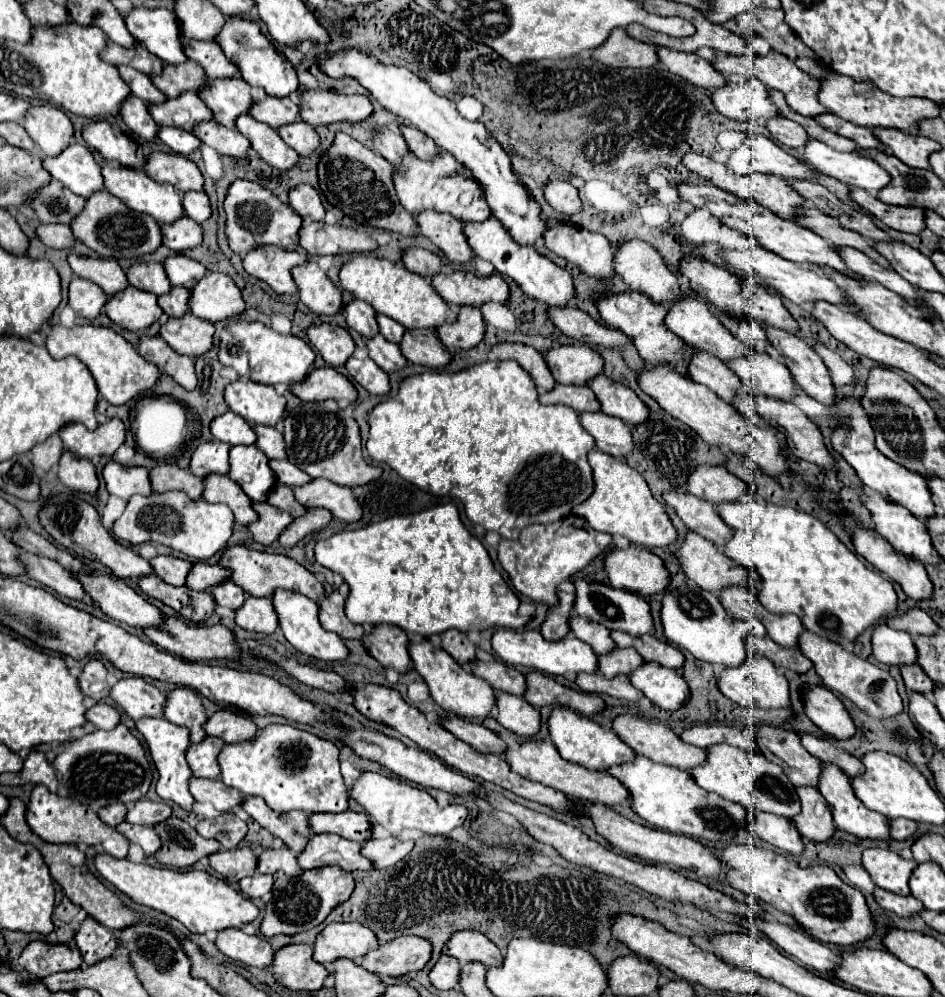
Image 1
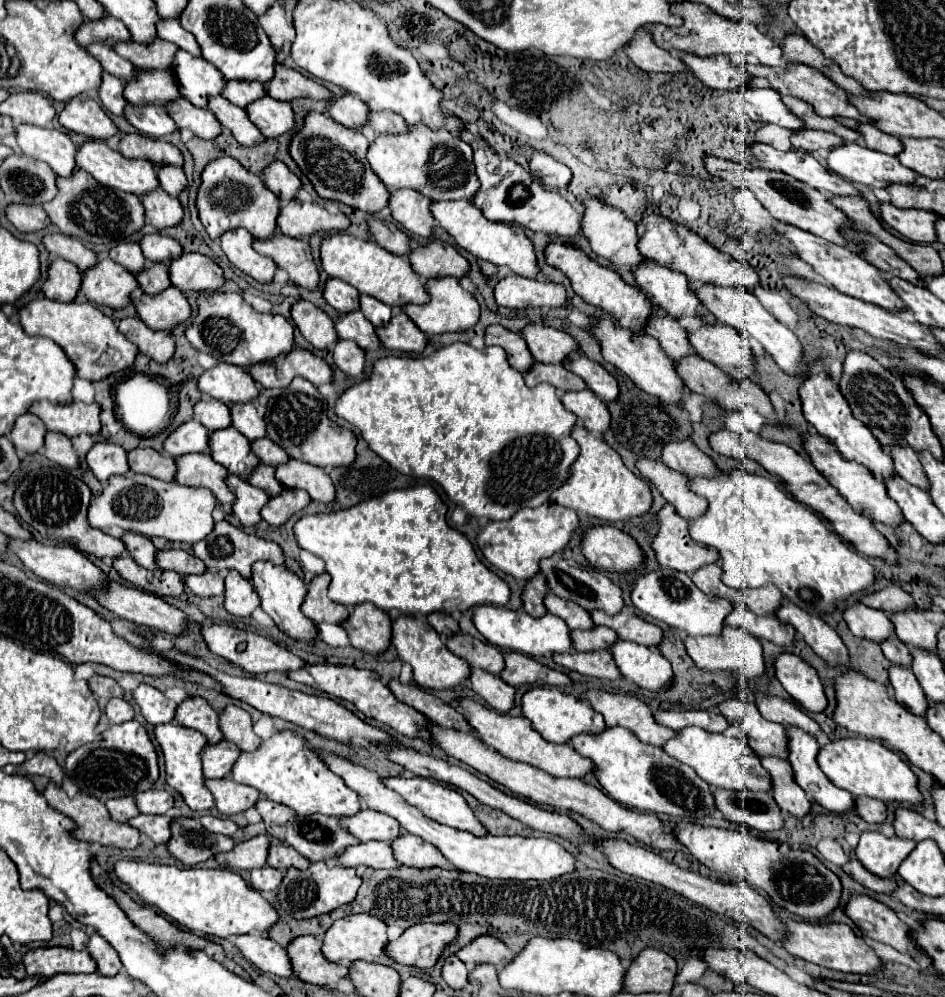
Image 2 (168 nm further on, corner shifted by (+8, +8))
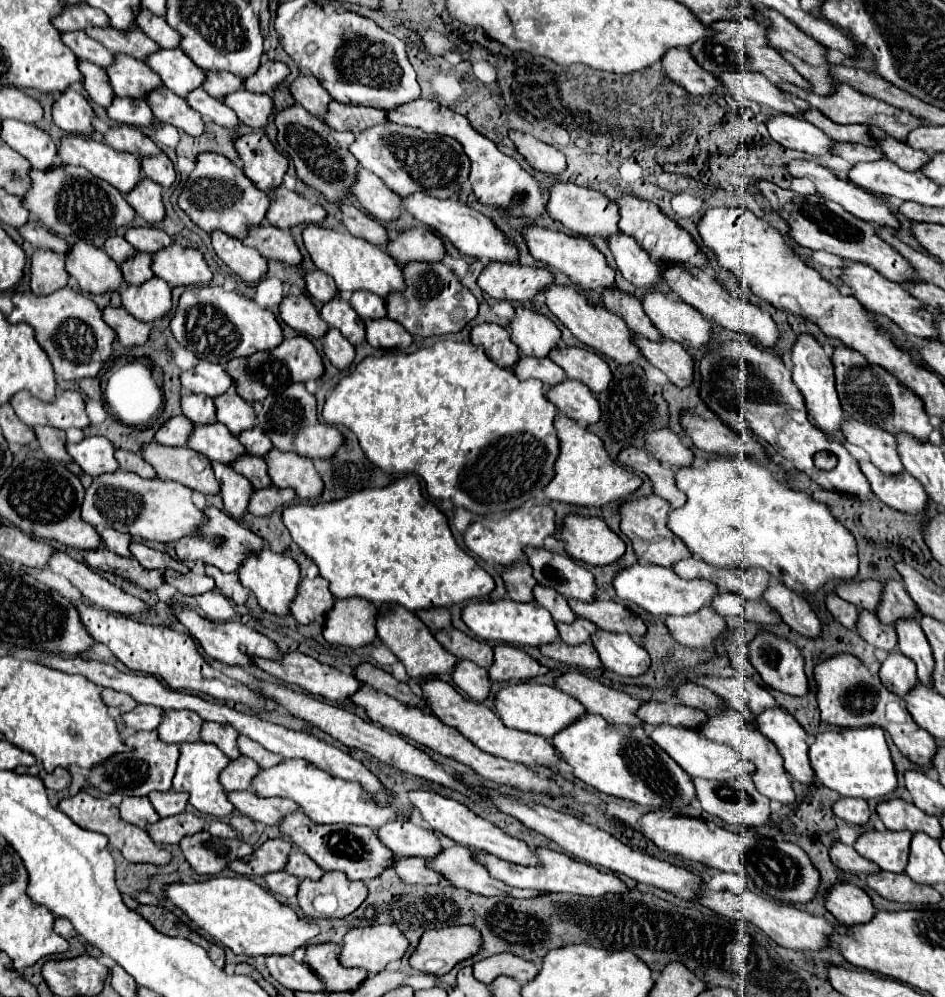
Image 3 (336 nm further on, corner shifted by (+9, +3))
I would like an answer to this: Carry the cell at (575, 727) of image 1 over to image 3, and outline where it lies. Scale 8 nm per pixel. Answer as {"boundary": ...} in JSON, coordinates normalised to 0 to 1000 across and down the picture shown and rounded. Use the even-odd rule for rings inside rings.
{"boundary":[[[562,683],[530,689],[524,697],[522,709],[537,729],[558,733],[564,737],[572,737],[577,741],[583,741],[587,735],[592,735],[592,731],[600,729],[602,723],[608,723],[611,719],[619,715],[617,707],[608,699],[583,687],[572,687],[572,685],[562,685]]]}

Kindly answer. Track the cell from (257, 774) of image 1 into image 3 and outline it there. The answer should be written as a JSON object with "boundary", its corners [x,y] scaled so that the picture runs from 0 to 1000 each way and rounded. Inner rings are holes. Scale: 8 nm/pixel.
{"boundary":[[[304,761],[291,771],[278,771],[274,775],[274,781],[270,781],[266,793],[276,799],[310,801],[331,823],[338,825],[374,825],[374,827],[388,827],[395,831],[401,831],[403,827],[418,821],[431,821],[437,817],[439,811],[433,803],[424,803],[418,795],[414,795],[410,807],[399,807],[380,785],[359,783],[350,779],[346,773],[335,771],[333,767],[321,761]]]}

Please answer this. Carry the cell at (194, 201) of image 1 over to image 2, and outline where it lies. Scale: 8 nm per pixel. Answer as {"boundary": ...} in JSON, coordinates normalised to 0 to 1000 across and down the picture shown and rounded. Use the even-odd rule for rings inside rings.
{"boundary":[[[174,166],[174,169],[169,169],[167,171],[167,181],[169,181],[171,191],[178,193],[180,197],[184,197],[184,199],[188,199],[190,193],[199,187],[195,171],[186,169],[186,166]]]}

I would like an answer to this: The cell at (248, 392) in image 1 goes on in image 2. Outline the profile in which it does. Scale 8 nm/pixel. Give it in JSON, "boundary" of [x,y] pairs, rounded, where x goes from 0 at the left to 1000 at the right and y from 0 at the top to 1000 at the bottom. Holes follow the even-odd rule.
{"boundary":[[[237,363],[216,373],[210,381],[210,389],[243,407],[271,403],[275,397],[275,387],[258,369],[250,369]]]}

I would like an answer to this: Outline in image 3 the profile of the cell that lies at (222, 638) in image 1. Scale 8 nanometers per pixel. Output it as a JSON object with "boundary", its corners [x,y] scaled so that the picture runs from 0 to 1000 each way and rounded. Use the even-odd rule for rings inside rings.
{"boundary":[[[58,553],[52,559],[52,569],[54,573],[71,579],[88,595],[88,599],[92,599],[98,607],[107,611],[128,615],[128,617],[141,617],[156,611],[156,607],[149,601],[134,597],[124,587],[115,585],[111,579],[101,575],[96,569],[79,563],[67,553]]]}

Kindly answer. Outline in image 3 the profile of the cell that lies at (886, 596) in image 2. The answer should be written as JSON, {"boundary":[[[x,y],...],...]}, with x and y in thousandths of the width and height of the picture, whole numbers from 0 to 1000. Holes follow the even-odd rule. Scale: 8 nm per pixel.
{"boundary":[[[915,581],[915,583],[896,583],[896,585],[888,585],[884,589],[884,595],[894,601],[896,605],[905,607],[907,611],[917,611],[917,613],[926,613],[930,607],[930,599],[932,599],[932,585],[924,583],[924,581]]]}

